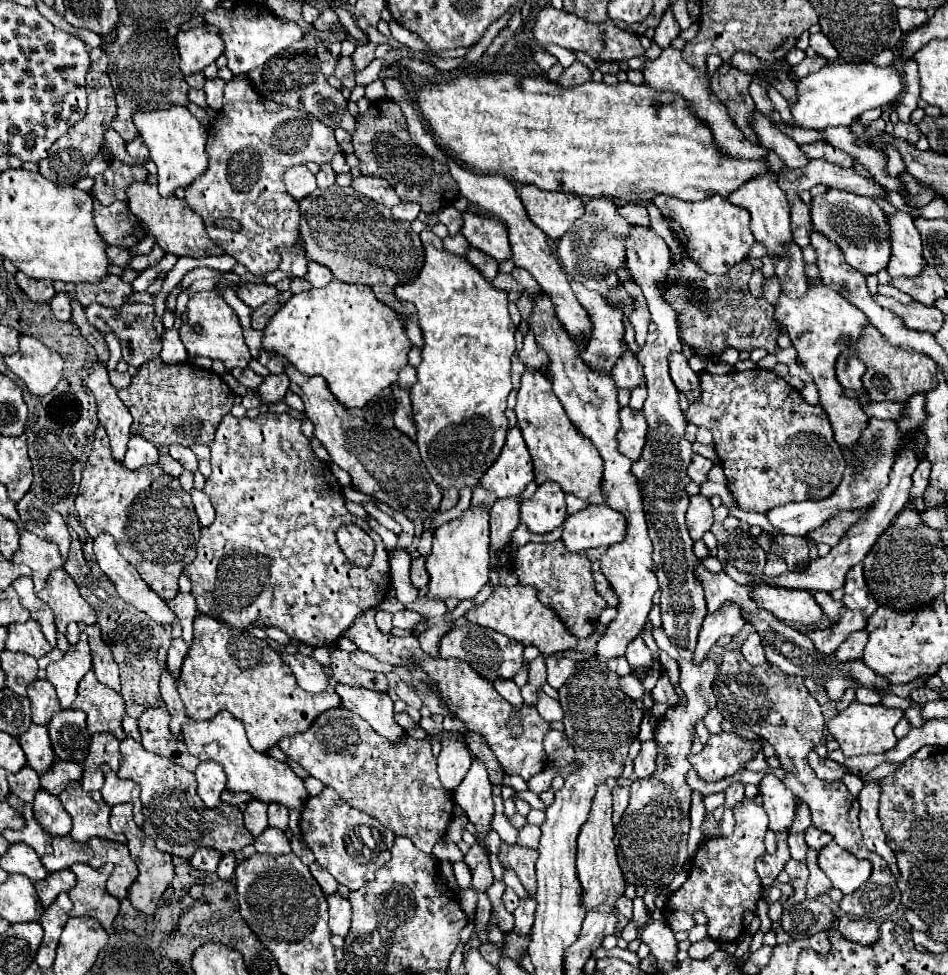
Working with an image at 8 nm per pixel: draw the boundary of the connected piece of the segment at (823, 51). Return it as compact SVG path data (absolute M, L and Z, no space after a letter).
M813 33L809 43L811 43L811 49L813 49L817 55L821 55L821 57L825 57L825 59L837 59L837 51L833 49L833 45L829 43L829 39L827 39L823 33Z

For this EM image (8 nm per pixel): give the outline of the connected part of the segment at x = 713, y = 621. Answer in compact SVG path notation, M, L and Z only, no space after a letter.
M721 607L721 611L707 615L701 631L699 631L699 641L695 647L695 663L701 663L705 655L711 651L715 641L723 635L737 635L743 629L745 623L741 623L741 615L737 615L737 607Z

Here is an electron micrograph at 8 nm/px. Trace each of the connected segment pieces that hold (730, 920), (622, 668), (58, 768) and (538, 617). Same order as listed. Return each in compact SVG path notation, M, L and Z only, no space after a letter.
M761 797L745 799L739 805L735 805L733 811L735 811L735 831L733 831L733 835L731 837L709 837L709 839L705 839L703 845L699 847L697 855L693 857L693 865L691 865L687 881L673 895L669 895L669 899L667 899L667 905L663 909L663 917L665 917L665 923L669 925L669 929L673 933L691 931L695 927L693 913L701 911L707 917L707 933L709 933L709 937L713 941L719 941L719 943L733 943L745 931L745 925L743 925L745 911L755 913L757 903L763 899L763 885L761 885L761 879L759 879L759 875L755 871L757 857L765 855L763 839L765 839L765 833L767 833L767 815L765 815L765 811L761 807Z
M625 657L611 659L607 665L609 665L609 669L611 669L613 673L617 673L617 675L627 675L627 673L631 673L631 667L629 667L629 663L627 663Z
M57 759L47 773L41 775L41 787L53 795L59 795L65 789L65 783L79 781L83 775L83 767L79 763Z
M499 585L497 589L493 589L493 593L487 597L485 603L469 609L465 613L465 617L475 625L495 629L511 639L517 639L523 645L533 645L543 655L551 655L551 653L559 653L559 651L577 647L577 639L567 635L565 625L557 619L555 611L545 607L537 599L537 591L533 591L533 587L529 587L529 585L515 585L515 587Z

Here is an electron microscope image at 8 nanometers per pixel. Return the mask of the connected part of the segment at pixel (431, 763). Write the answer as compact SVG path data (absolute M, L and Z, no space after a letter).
M337 707L325 711L325 715L319 715L313 727L309 727L309 731L283 739L279 747L289 759L297 761L311 777L335 789L349 805L375 817L383 827L393 831L395 837L411 839L423 853L431 853L435 843L445 837L447 823L453 815L453 801L451 793L445 791L445 787L441 787L441 781L437 779L437 763L431 753L429 741L417 741L407 735L399 745L391 745L387 739L379 737L359 715Z

